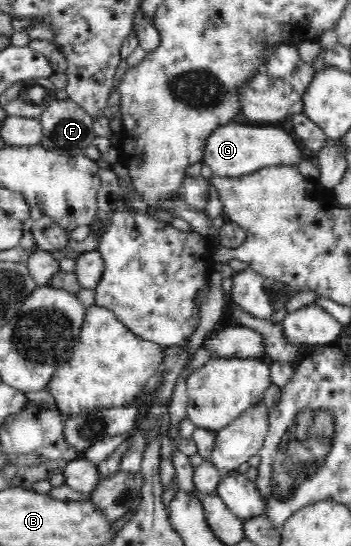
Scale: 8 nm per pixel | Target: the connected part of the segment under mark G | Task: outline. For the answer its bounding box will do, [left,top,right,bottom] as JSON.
[204,124,308,178]

